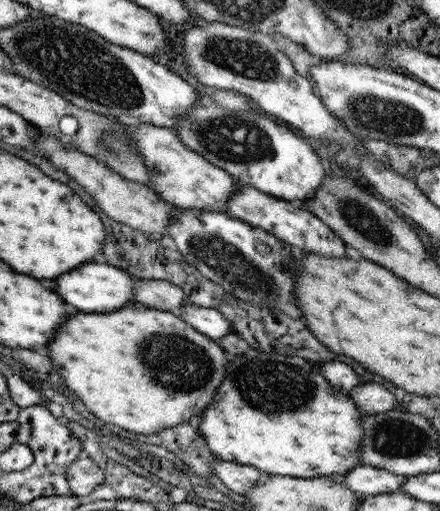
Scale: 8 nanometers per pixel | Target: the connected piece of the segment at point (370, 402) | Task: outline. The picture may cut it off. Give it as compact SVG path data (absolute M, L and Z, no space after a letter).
M377 383L357 385L351 393L351 399L361 414L365 415L396 409L395 397L391 397L391 393Z

